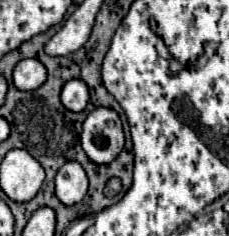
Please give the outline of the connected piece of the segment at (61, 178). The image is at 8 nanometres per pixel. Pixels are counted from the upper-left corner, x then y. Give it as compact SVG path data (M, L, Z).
M69 160L69 164L63 164L55 176L55 194L65 204L77 204L85 198L89 188L89 180L81 164L77 160Z

